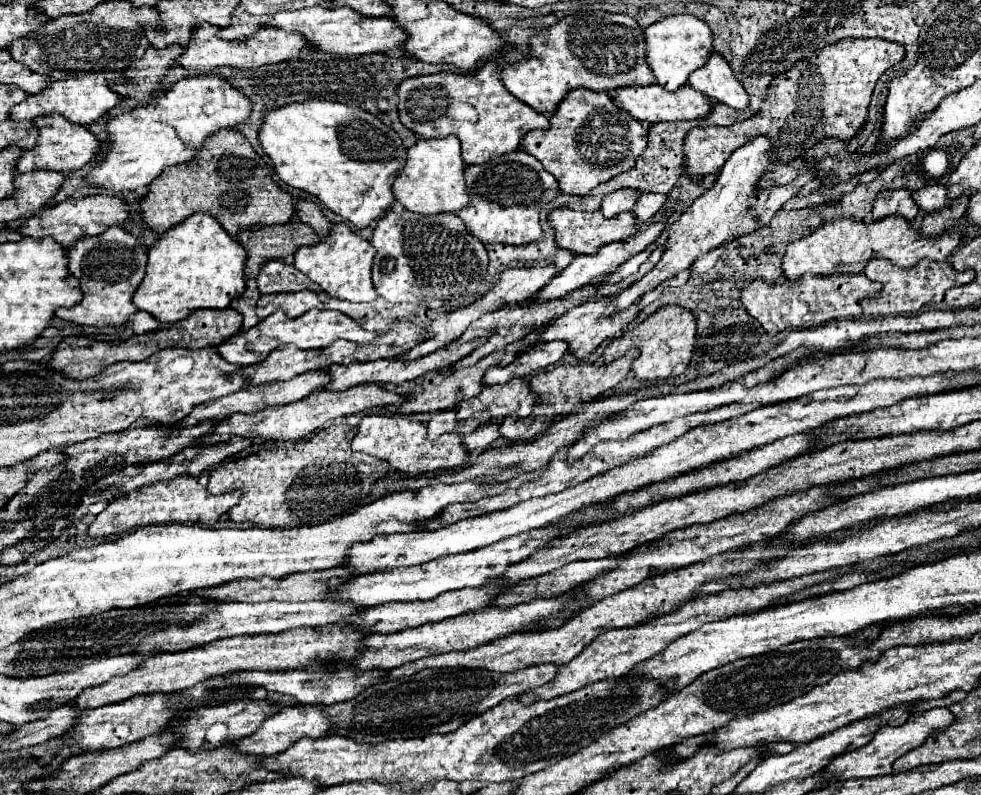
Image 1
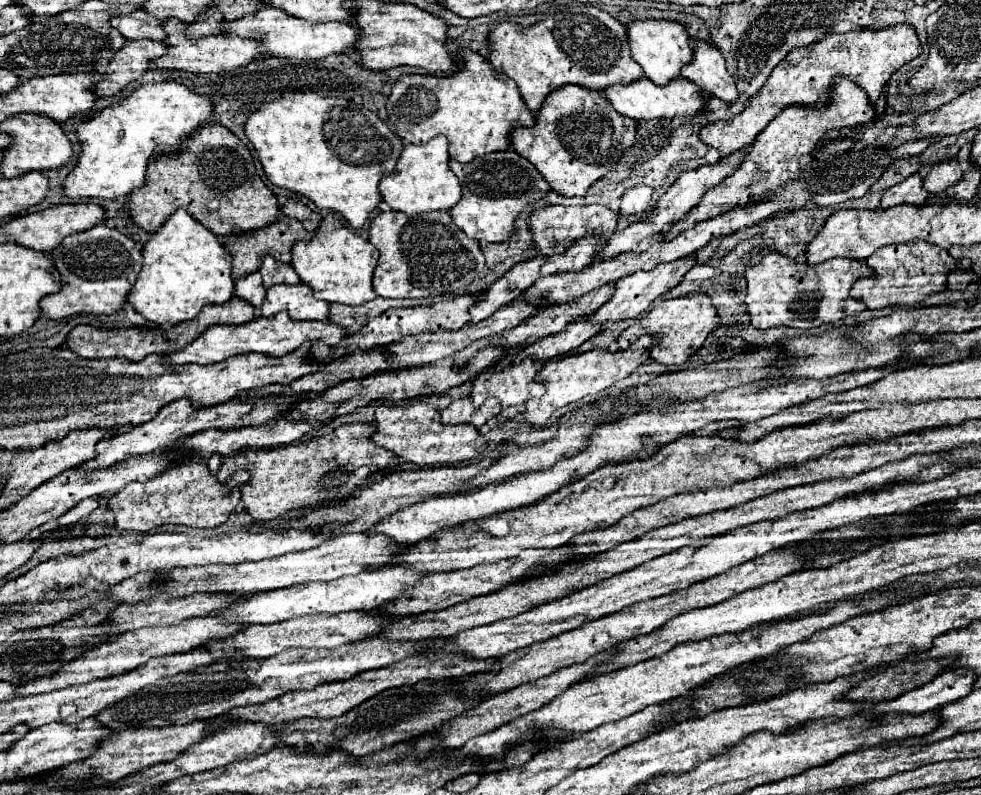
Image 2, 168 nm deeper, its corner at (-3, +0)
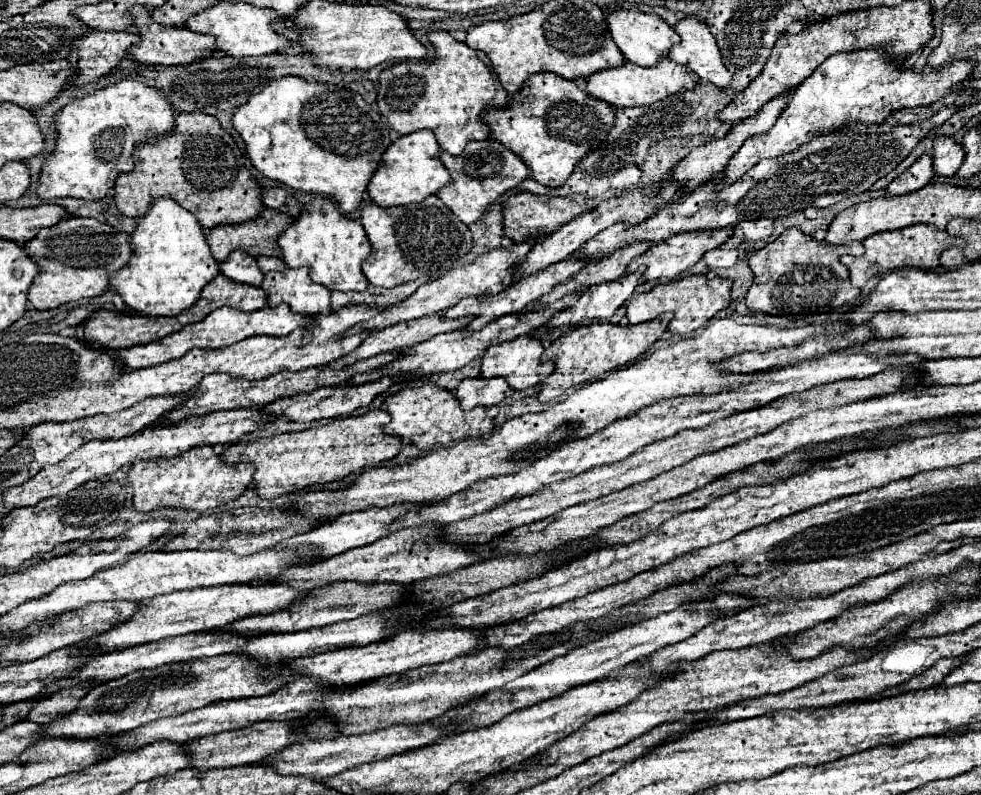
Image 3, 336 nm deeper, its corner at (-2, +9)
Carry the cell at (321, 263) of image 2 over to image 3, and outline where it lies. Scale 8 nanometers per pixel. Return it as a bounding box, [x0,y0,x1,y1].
[277,197,371,291]

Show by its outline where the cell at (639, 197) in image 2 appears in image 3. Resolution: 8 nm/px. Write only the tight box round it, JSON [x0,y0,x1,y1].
[611,167,641,191]

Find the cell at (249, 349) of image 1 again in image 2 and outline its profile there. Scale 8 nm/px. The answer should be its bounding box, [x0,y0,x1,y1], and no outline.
[162,312,346,366]

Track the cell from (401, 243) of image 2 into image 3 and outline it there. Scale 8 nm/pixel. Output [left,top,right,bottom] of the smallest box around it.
[361,195,473,287]

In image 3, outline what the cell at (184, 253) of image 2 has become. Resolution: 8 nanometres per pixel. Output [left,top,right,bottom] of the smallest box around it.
[111,197,219,315]

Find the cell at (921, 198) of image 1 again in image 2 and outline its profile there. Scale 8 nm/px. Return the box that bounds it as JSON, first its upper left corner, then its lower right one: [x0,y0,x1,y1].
[924,160,962,194]

